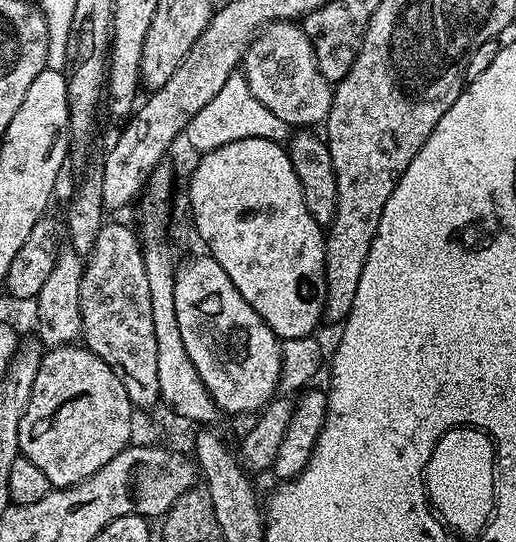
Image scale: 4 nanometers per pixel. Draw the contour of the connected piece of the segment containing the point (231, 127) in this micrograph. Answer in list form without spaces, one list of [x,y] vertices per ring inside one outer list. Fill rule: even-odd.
[[[236,71],[225,81],[225,86],[193,119],[187,122],[185,138],[196,149],[196,154],[202,155],[213,151],[217,147],[225,147],[227,143],[236,142],[238,139],[267,138],[270,141],[282,142],[289,135],[289,127],[283,120],[278,119],[273,111],[267,107],[249,90],[249,85],[242,72]]]

